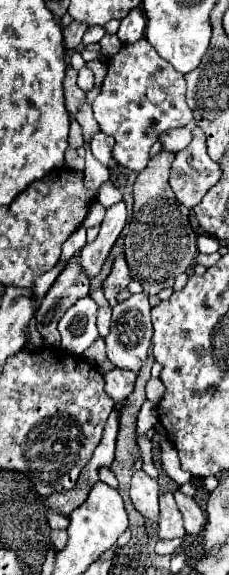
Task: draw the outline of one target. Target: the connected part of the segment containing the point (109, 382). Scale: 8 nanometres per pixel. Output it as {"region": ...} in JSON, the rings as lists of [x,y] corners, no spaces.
{"region":[[[112,369],[104,375],[104,381],[106,381],[106,393],[112,397],[112,401],[118,407],[132,393],[136,383],[136,373],[124,369]]]}

